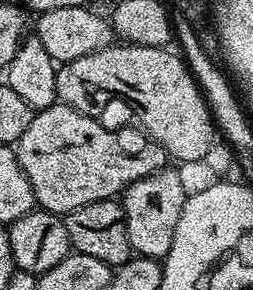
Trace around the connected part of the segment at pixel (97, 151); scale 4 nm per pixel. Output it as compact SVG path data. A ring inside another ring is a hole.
M55 104L37 111L28 128L24 128L24 136L18 138L16 153L20 168L24 176L28 176L28 184L32 184L35 203L49 214L65 216L84 204L117 199L136 180L155 174L167 165L168 155L162 146L147 141L143 150L129 154L122 147L121 140L108 127L101 126L98 120L89 114L81 114L71 106Z

